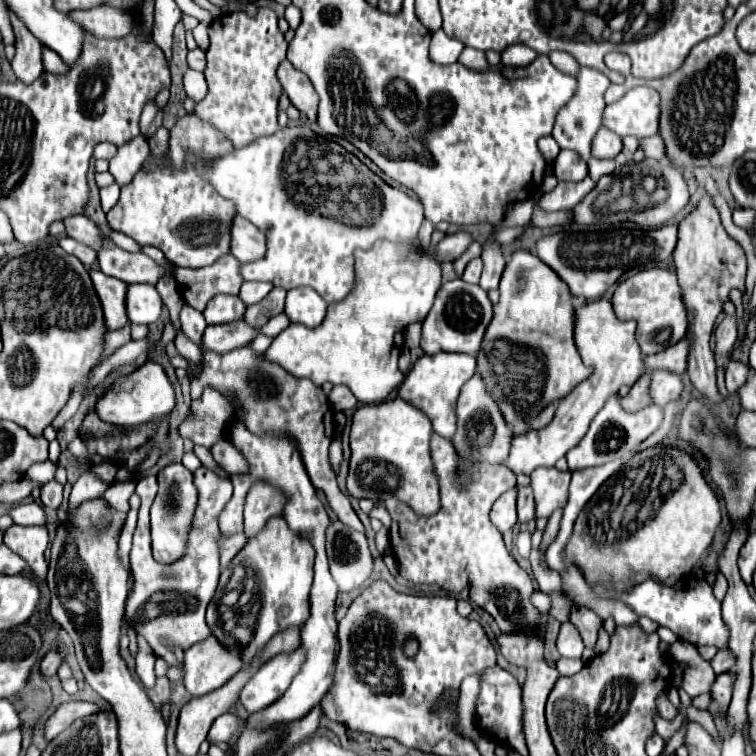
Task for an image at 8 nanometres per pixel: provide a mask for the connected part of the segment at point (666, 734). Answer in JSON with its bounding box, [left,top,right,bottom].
[654,714,684,740]

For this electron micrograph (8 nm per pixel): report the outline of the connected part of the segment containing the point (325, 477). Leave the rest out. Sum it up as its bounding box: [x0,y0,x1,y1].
[200,348,364,532]

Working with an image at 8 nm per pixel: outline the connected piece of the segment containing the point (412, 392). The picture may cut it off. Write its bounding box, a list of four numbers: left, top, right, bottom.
[398,352,476,438]

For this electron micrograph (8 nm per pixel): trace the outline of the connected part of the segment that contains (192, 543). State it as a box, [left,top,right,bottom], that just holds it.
[124,466,232,658]

